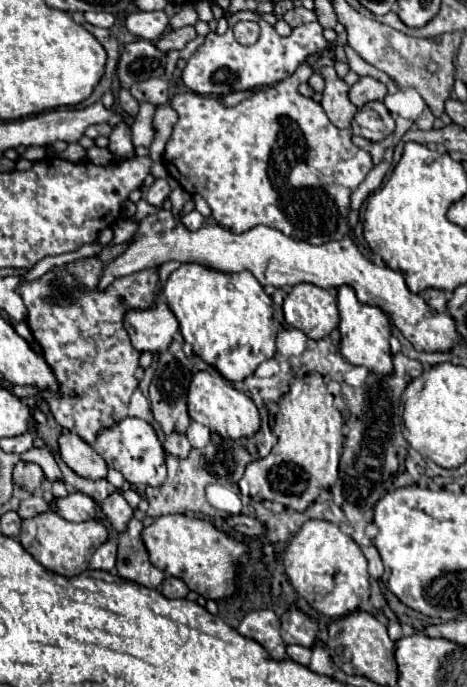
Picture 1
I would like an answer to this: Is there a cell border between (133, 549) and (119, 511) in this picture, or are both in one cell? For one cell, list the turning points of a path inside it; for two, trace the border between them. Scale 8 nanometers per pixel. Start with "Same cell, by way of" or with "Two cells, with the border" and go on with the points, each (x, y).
Two cells, with the border (115, 534), (124, 532), (124, 530), (126, 530), (126, 528), (128, 527), (130, 520), (132, 520), (132, 518), (135, 518), (137, 515)

